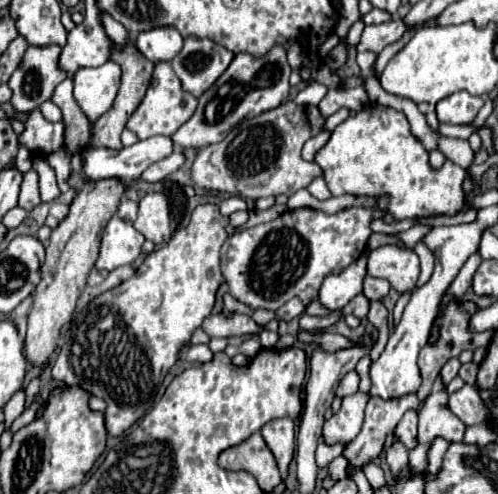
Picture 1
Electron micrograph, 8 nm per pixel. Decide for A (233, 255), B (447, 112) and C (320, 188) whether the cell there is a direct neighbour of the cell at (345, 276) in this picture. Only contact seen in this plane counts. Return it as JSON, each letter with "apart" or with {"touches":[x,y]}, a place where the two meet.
{"A":{"touches":[338,272]},"B":"apart","C":"apart"}

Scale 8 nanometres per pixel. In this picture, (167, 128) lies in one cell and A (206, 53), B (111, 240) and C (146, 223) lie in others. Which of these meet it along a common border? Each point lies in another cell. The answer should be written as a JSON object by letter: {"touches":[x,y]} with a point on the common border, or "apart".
{"A":{"touches":[180,82]},"B":"apart","C":"apart"}

